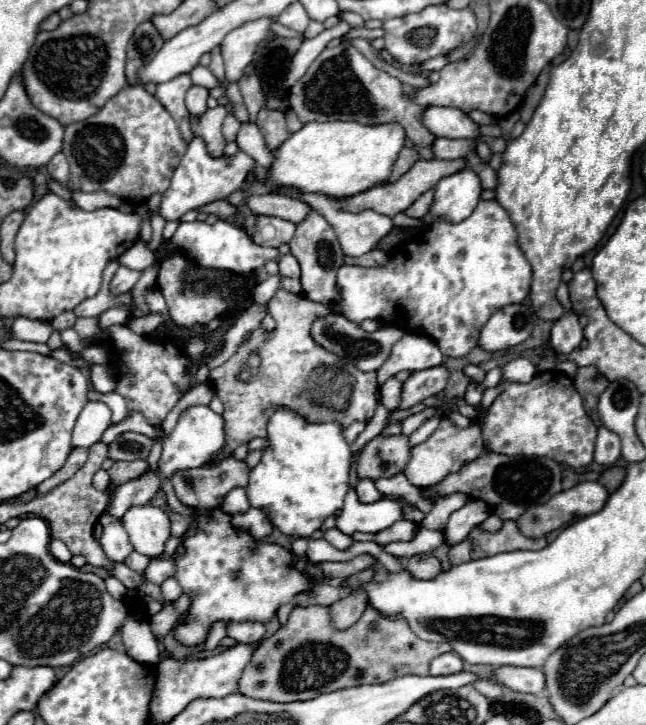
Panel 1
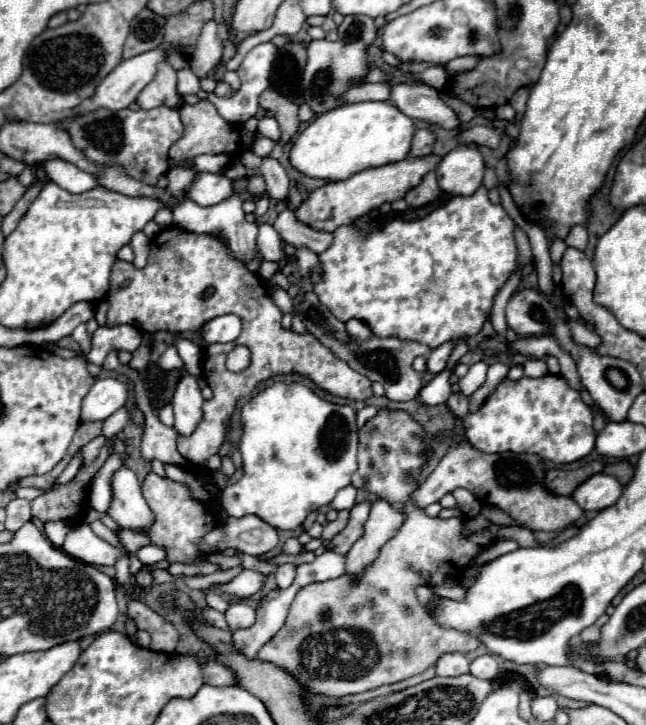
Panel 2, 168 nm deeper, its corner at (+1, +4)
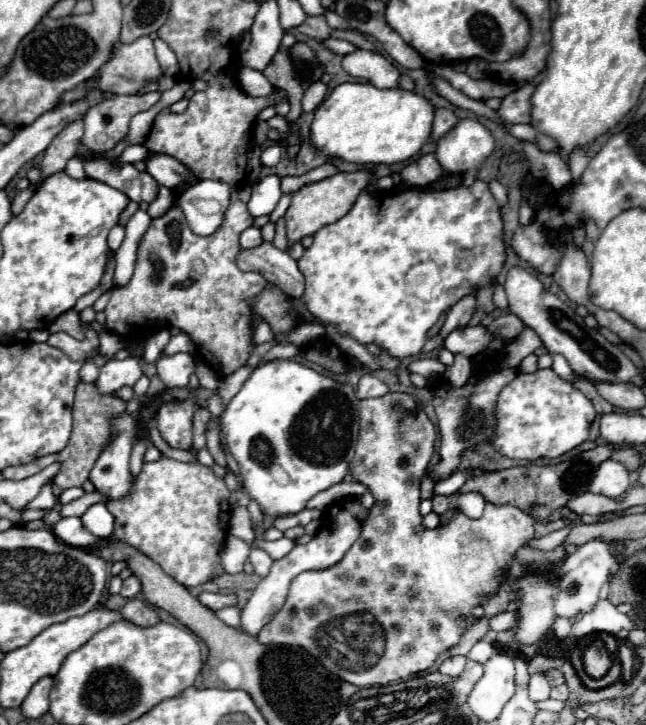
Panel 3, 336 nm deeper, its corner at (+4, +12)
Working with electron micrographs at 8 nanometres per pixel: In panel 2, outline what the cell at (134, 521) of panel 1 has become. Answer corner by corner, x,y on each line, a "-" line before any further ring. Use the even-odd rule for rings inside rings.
123,464
113,474
111,490
113,490
113,498
107,514
119,526
127,526
135,532
143,532
147,526
153,524
153,512
149,510
141,494
141,484
131,468

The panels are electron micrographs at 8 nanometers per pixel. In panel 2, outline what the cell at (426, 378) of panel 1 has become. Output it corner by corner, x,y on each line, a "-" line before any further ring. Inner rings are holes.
447,342
447,344
441,344
439,348
435,348
431,352
431,356
427,358
427,370
433,372
433,374
441,372
447,366
447,360
449,360
449,354
451,354
453,346
455,346
455,342

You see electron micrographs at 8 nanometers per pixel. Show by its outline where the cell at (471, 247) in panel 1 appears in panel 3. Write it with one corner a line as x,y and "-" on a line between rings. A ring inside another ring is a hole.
476,180
470,188
466,186
458,186
458,188
450,188
450,190
440,190
440,192
420,192
420,190
404,190
404,192
396,192
392,196
380,198
380,196
370,196
366,192
360,194
360,198
356,200
356,204
352,206
352,210
340,218
334,224
328,224
324,228
320,228
314,234
314,244
310,248
304,250
304,256
298,260
298,268
302,270
304,278
306,278
306,292
302,296
302,300
306,302
308,310
322,322
326,324
334,324
340,332
348,334
350,338
358,340
360,344
376,344
380,348
388,348
388,352
392,352
392,356
400,356
400,358
408,358
408,356
416,356
420,354
424,342
426,342
426,332
438,322
440,314
448,312
458,300
462,300
468,294
474,294
482,288
488,288
494,284
496,276
500,274
502,266
506,260
506,242
504,242
504,222
502,222
502,214
500,214
500,206
496,206
496,200
492,196
492,192
488,190
488,184
482,180
-
434,262
434,272
422,270
422,282
426,282
426,296
422,294
416,296
414,290
410,290
408,282
406,282
406,274
410,268
418,266
418,264
428,264

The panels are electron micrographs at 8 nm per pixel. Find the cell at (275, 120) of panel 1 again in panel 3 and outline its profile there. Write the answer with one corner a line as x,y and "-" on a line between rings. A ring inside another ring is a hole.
278,52
270,66
264,70
264,76
270,80
270,84
278,90
284,90
286,96
288,96
288,102
290,102
290,112
286,116
288,122
294,122
298,120
298,116
302,114
302,108
300,108
300,102
302,102
302,96
304,96
304,90
302,86
294,80
292,76
292,62
288,60
288,54
286,52

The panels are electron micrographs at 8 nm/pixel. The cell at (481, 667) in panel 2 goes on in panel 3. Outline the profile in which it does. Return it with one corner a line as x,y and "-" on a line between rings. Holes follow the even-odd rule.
480,640
480,642
476,642
476,644
474,644
474,648
470,650
468,658
470,658
470,660
474,660
474,662
480,662
480,664
486,664
486,662
494,656
494,652
496,652
496,648
494,648
492,644
488,644
488,642

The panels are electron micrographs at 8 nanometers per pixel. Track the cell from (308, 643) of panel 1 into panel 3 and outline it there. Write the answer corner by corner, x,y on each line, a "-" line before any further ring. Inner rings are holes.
388,392
380,398
360,402
360,436
356,456
350,462
350,474
360,484
368,486
374,496
374,506
362,524
360,538
336,566
302,572
292,580
284,608
260,630
260,644
298,646
316,656
330,674
358,688
366,688
394,684
396,680
406,680
424,672
434,664
440,652
458,642
460,634
466,632
466,624
458,620
458,614
466,614
460,606
476,606
484,594
496,592
514,552
534,538
534,520
520,508
486,504
478,520
454,512
448,522
432,530
424,528
420,514
420,482
434,454
434,442
436,430
410,394

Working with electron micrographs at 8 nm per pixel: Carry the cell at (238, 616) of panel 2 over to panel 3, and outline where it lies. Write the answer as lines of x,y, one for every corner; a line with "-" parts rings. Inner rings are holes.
202,592
198,596
198,600
208,606
210,610
220,610
220,608
226,608
226,606
236,606
238,604
238,598
236,594
212,594
212,592

